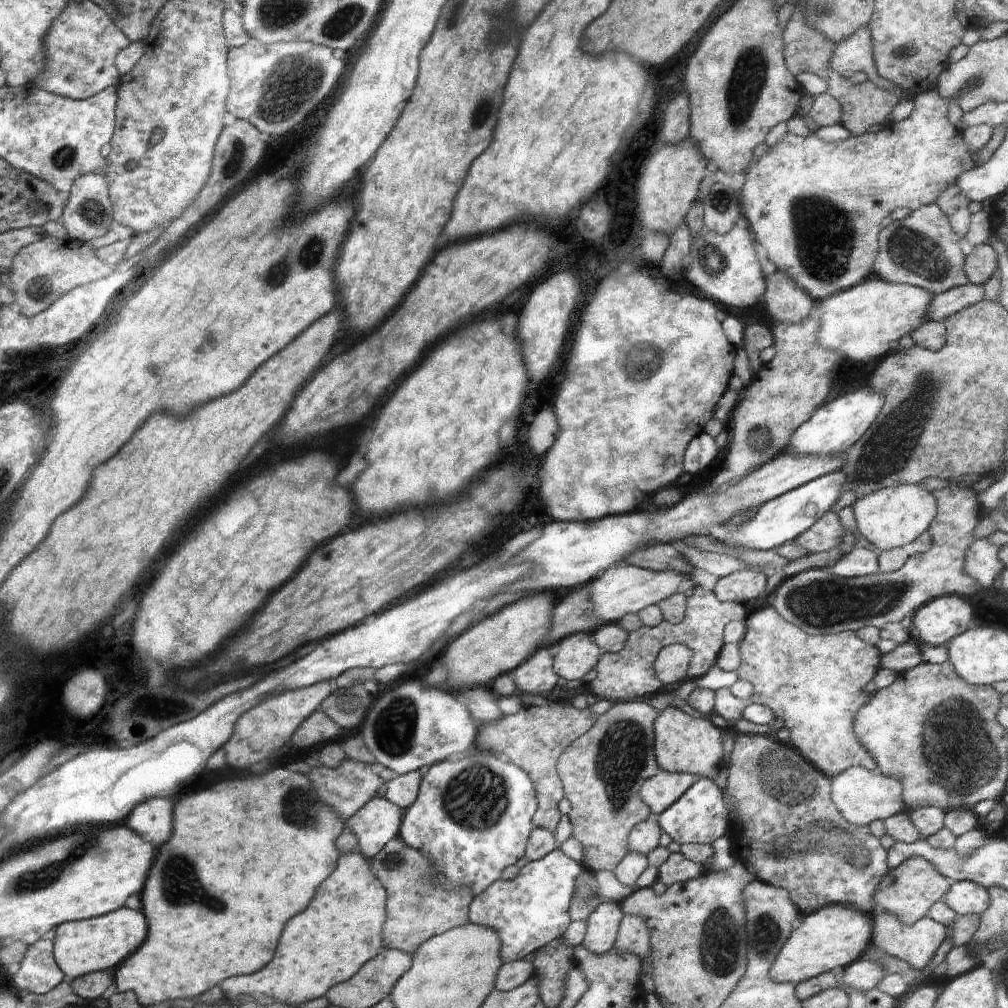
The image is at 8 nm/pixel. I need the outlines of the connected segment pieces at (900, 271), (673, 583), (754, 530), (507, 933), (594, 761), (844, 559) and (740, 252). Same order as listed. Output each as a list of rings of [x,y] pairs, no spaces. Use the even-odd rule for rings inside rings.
[[[937,203],[910,211],[902,220],[892,221],[882,229],[880,241],[881,251],[874,267],[878,278],[912,284],[934,295],[969,284],[964,267],[962,236],[954,230],[949,216],[942,212]]]
[[[626,562],[617,563],[589,583],[590,600],[594,604],[596,616],[600,625],[616,623],[626,614],[638,613],[646,606],[657,605],[661,600],[681,592],[690,584],[688,572],[674,572],[674,570],[648,570],[638,568]]]
[[[834,471],[762,503],[748,522],[740,524],[723,541],[734,548],[742,546],[742,548],[756,548],[756,550],[773,549],[792,542],[797,536],[808,531],[826,510],[830,510],[830,506],[838,500],[842,482],[846,482],[846,479],[846,472]]]
[[[556,848],[540,860],[522,866],[516,878],[497,880],[480,896],[473,896],[469,904],[470,922],[494,928],[501,934],[506,962],[522,960],[565,934],[570,924],[568,908],[574,896],[574,882],[582,869],[577,861]]]
[[[648,700],[616,702],[610,710],[600,714],[600,720],[593,724],[580,739],[576,739],[566,756],[557,760],[557,772],[566,780],[566,800],[570,802],[568,818],[572,824],[571,836],[584,849],[583,863],[593,874],[598,871],[616,870],[618,864],[629,852],[629,835],[634,827],[650,816],[652,809],[640,798],[640,787],[644,781],[661,771],[656,757],[656,720],[660,713]]]
[[[856,544],[829,567],[835,577],[851,579],[880,572],[880,556],[870,548]]]
[[[734,224],[726,234],[710,232],[704,228],[702,234],[693,237],[690,256],[693,265],[683,274],[707,299],[723,307],[746,308],[755,305],[758,302],[756,300],[764,296],[766,284],[754,252],[754,240],[741,224]]]

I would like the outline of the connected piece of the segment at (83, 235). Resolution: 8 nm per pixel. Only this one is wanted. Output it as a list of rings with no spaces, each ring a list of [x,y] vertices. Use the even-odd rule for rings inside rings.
[[[94,172],[93,175],[84,176],[74,184],[70,202],[59,222],[68,230],[70,237],[88,243],[94,238],[106,236],[111,229],[114,229],[115,215],[109,179],[102,172]]]

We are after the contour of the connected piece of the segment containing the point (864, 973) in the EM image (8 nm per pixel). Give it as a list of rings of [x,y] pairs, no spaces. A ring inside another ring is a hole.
[[[864,957],[857,963],[850,964],[848,968],[841,970],[841,975],[838,975],[837,979],[844,986],[850,986],[852,989],[867,993],[886,975],[884,966],[880,962]]]

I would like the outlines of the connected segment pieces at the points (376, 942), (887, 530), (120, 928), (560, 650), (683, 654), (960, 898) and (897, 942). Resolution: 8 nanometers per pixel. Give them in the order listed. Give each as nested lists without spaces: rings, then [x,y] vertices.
[[[360,852],[341,854],[336,870],[318,886],[316,896],[312,898],[306,912],[286,922],[282,930],[282,944],[278,944],[274,958],[261,971],[250,976],[236,976],[225,980],[222,985],[226,992],[226,1000],[237,1004],[248,1001],[268,1004],[277,1002],[296,1007],[314,998],[328,996],[337,984],[345,983],[352,978],[365,963],[384,950],[387,898],[385,885],[376,878],[368,858]]]
[[[900,484],[883,488],[881,491],[876,491],[872,495],[862,496],[860,500],[855,501],[853,508],[856,528],[860,530],[860,534],[862,534],[868,542],[874,544],[881,552],[905,547],[911,542],[914,542],[924,530],[928,530],[928,528],[932,526],[932,522],[937,516],[936,498],[932,498],[932,492],[922,490],[920,484]]]
[[[120,908],[109,915],[72,921],[57,928],[55,953],[69,979],[98,971],[114,972],[149,939],[149,918],[142,909]]]
[[[576,632],[562,638],[555,645],[557,656],[554,668],[564,681],[581,680],[598,664],[605,650],[594,640],[591,634]]]
[[[672,644],[662,648],[654,661],[656,678],[664,686],[684,681],[692,655],[692,650],[684,644]]]
[[[953,881],[952,888],[944,901],[959,917],[960,915],[982,914],[990,903],[989,889],[972,881]]]
[[[890,912],[873,913],[872,917],[875,925],[874,944],[876,948],[884,950],[887,955],[908,962],[912,968],[916,968],[916,973],[930,964],[936,950],[942,948],[942,944],[946,944],[946,937],[950,936],[950,928],[932,917],[922,918],[914,924],[905,924],[904,921],[898,920],[898,916]]]

